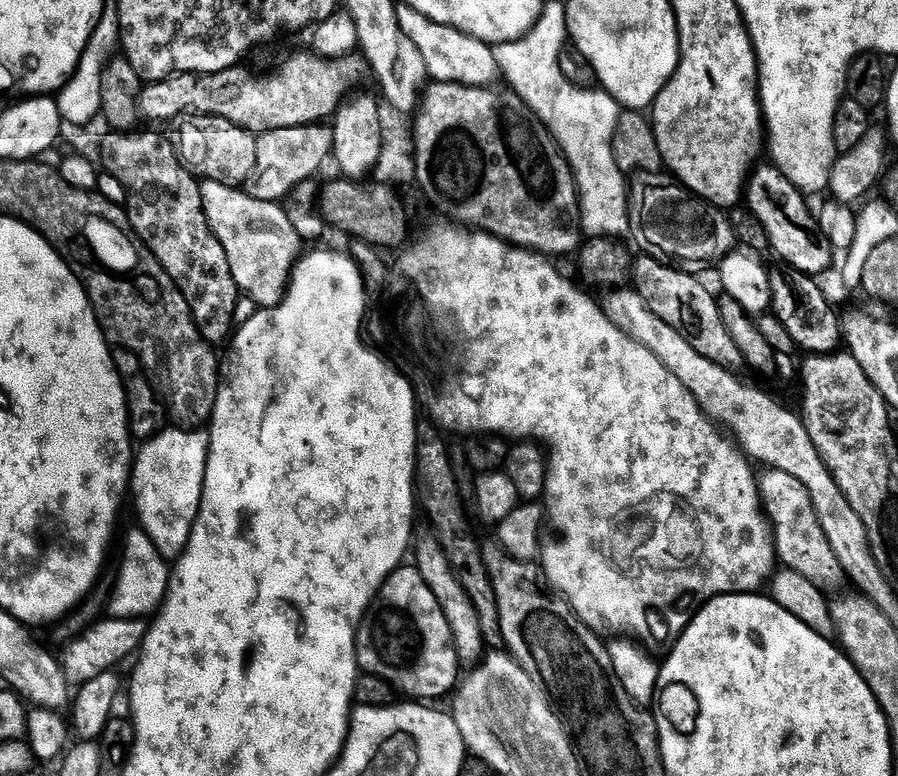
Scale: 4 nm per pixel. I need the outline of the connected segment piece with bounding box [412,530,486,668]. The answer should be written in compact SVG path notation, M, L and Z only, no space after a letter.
M426 531L417 535L412 546L412 558L415 558L414 566L422 575L423 581L430 587L431 593L438 600L439 608L443 611L447 625L451 628L453 644L456 648L456 657L461 665L473 667L477 665L484 656L482 654L486 642L483 638L477 612L469 600L469 596L462 590L453 570L449 565L449 560L445 556L439 542L433 533Z

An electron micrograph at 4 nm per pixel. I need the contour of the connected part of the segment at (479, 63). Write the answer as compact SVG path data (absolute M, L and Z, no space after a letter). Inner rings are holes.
M414 19L403 23L407 37L422 56L429 77L435 83L461 84L463 87L489 87L498 78L497 59L489 45L481 43L455 28L433 24L426 19Z

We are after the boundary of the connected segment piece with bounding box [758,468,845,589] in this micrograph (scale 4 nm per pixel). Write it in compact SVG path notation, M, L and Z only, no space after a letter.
M773 468L765 471L765 476L761 475L758 480L760 490L760 503L764 510L764 515L770 521L770 535L774 545L774 556L780 560L785 569L790 572L802 574L812 584L823 586L825 589L836 588L840 580L845 579L844 570L840 567L838 558L834 550L830 550L830 544L826 542L824 531L820 526L820 519L816 514L816 507L812 505L811 496L798 478L790 474L783 473L780 468Z

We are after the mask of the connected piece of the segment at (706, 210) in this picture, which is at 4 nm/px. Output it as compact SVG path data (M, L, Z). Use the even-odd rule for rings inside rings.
M640 174L636 177L637 180L627 185L626 188L626 232L627 235L632 235L632 240L641 248L640 252L643 253L645 257L656 260L662 265L675 266L683 273L687 274L699 274L707 264L715 265L717 262L724 259L725 256L729 255L733 251L734 245L732 245L732 228L728 225L728 220L723 211L717 210L704 203L699 196L693 196L687 188L681 186L679 183L673 182L667 175L664 176L642 176L646 174Z

